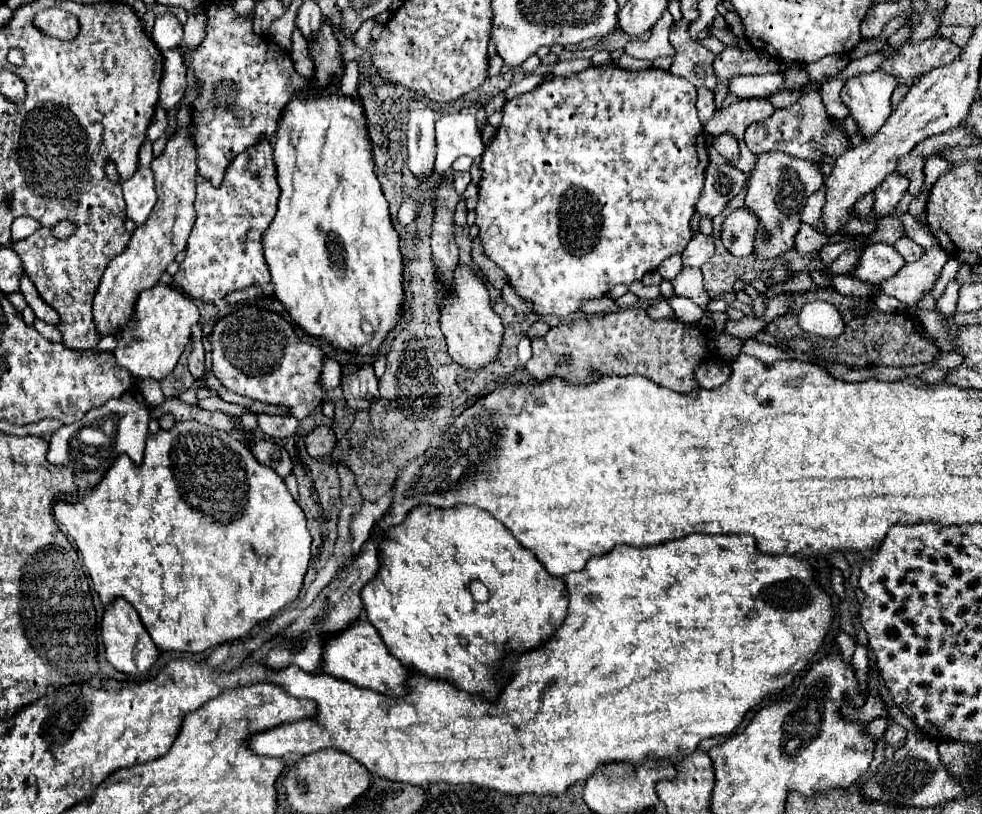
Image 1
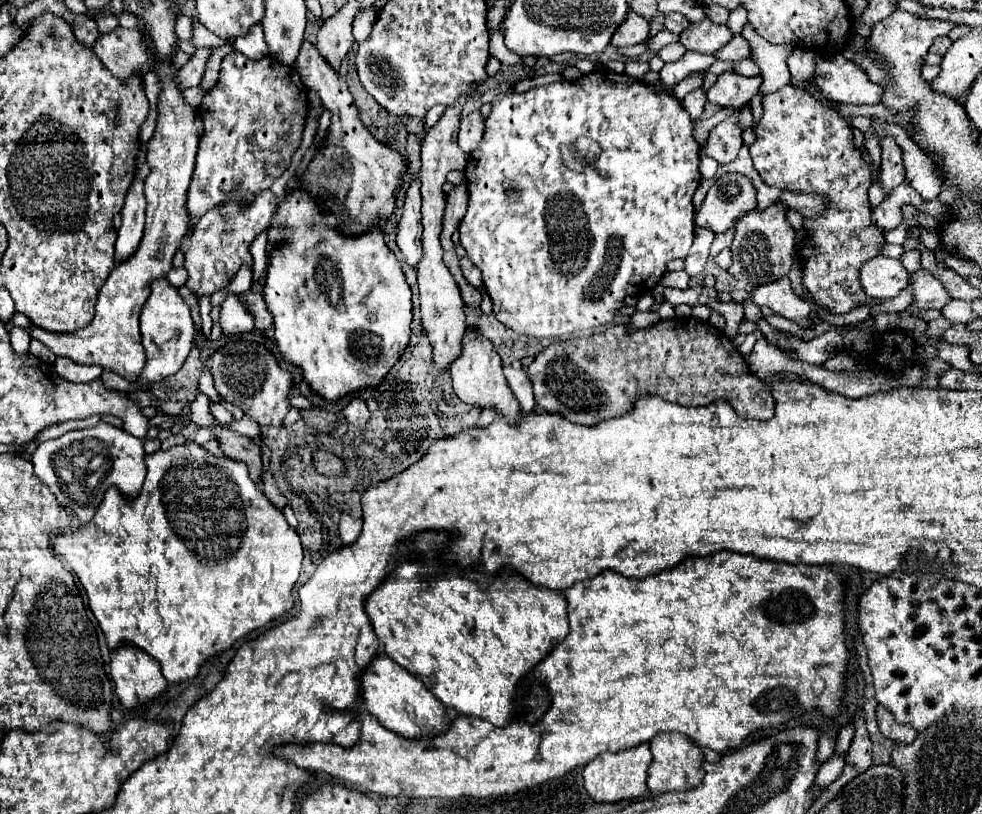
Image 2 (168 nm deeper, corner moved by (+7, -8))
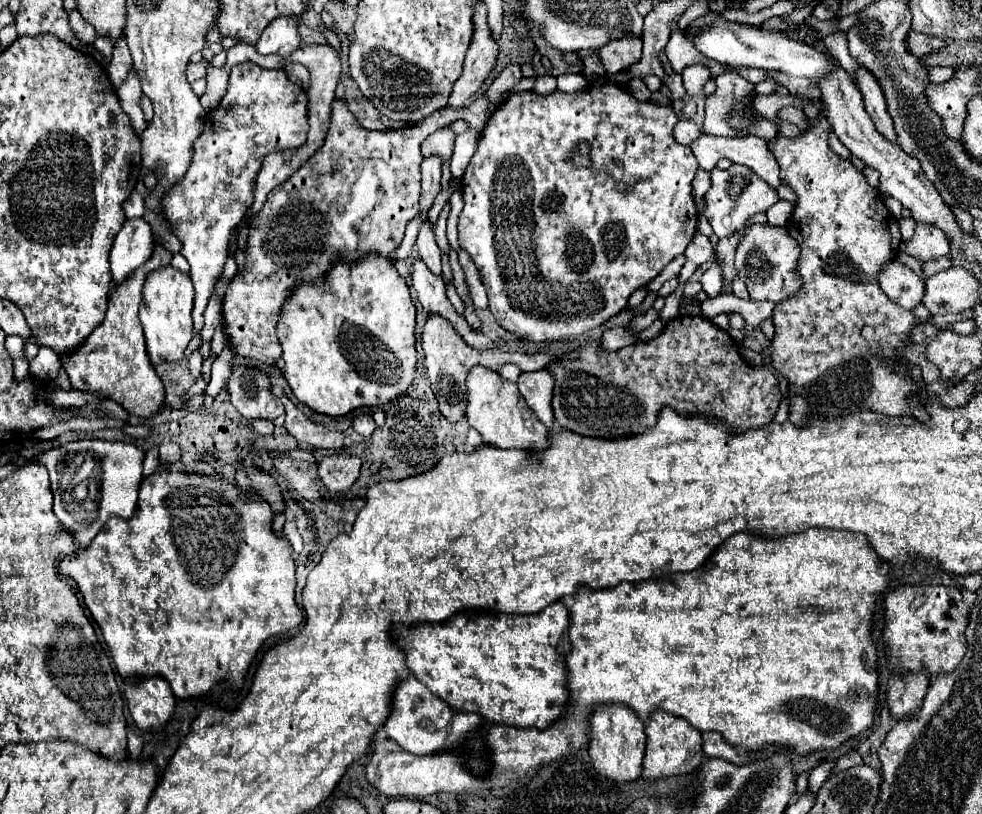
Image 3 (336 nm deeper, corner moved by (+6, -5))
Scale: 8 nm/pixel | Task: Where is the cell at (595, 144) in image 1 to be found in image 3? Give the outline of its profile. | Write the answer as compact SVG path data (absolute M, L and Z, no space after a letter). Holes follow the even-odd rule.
M598 77L584 93L562 93L554 91L552 95L538 95L534 91L522 91L512 93L506 103L502 103L486 123L478 149L474 157L470 159L466 173L462 177L462 193L464 193L464 209L458 219L458 243L460 247L472 257L476 263L482 283L488 291L490 311L496 317L496 321L510 333L516 333L522 339L534 341L534 343L550 343L560 341L566 337L582 335L594 327L600 327L610 317L626 309L628 297L640 289L646 287L662 269L668 265L676 255L684 253L686 245L692 241L696 233L698 223L698 211L692 197L692 179L698 171L696 157L690 147L684 147L676 143L672 129L678 123L676 113L670 105L654 105L654 103L642 103L634 99L628 91L620 89L618 85L606 81L608 77ZM578 141L588 141L590 145L590 167L578 169L572 165L572 153L578 153Z

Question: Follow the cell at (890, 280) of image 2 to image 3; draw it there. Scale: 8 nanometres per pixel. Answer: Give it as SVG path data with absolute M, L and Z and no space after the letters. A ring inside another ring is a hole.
M890 261L880 275L882 291L900 307L912 311L916 305L922 303L924 297L924 279L918 277L908 267L900 265L898 261Z

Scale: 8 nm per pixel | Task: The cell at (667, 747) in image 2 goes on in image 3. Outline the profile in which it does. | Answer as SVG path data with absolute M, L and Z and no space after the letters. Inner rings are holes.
M652 711L646 725L646 753L642 761L642 777L656 779L656 777L670 777L678 773L692 773L700 767L704 751L702 751L702 733L696 731L686 719L672 717L666 711Z

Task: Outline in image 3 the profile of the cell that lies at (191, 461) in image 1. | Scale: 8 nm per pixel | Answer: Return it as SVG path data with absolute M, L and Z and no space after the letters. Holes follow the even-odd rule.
M166 467L156 471L154 475L146 477L140 485L140 499L138 507L134 511L134 517L130 521L124 519L110 519L106 527L92 539L88 549L82 549L80 555L72 555L60 561L58 571L64 577L70 577L76 581L78 591L82 593L82 599L92 613L94 621L102 629L104 641L110 647L112 659L116 663L116 669L120 677L126 683L136 683L144 677L162 677L170 683L172 693L178 699L190 699L190 697L202 697L208 691L214 689L216 683L220 681L230 681L224 683L226 691L238 693L244 685L244 677L248 673L250 663L254 661L258 649L264 645L266 639L270 637L284 637L288 631L296 629L302 623L302 611L294 603L294 587L296 587L296 565L292 559L292 547L288 539L278 539L272 529L272 511L268 503L262 503L258 495L246 497L240 487L230 485L222 475L196 475L196 473L170 473Z

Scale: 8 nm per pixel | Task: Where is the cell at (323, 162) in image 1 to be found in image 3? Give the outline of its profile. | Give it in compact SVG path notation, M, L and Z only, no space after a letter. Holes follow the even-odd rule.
M366 255L356 263L338 263L318 285L300 285L282 307L278 339L284 351L284 377L296 399L316 413L344 417L362 407L376 409L394 401L398 395L406 395L412 385L418 363L414 325L416 307L406 281L398 275L390 259ZM322 285L328 287L328 293L322 293Z

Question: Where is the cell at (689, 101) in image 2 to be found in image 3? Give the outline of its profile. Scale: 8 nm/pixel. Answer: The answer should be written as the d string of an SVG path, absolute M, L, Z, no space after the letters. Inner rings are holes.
M694 63L694 65L688 65L684 71L682 71L682 81L684 81L684 87L686 87L686 93L688 95L698 95L702 93L702 87L704 83L712 77L710 69L702 63Z

